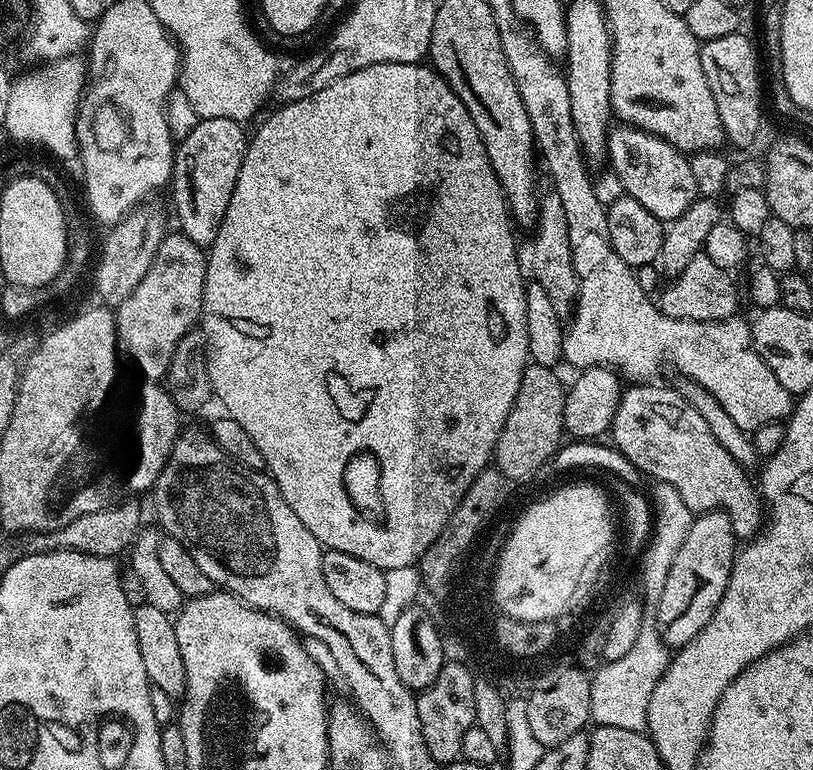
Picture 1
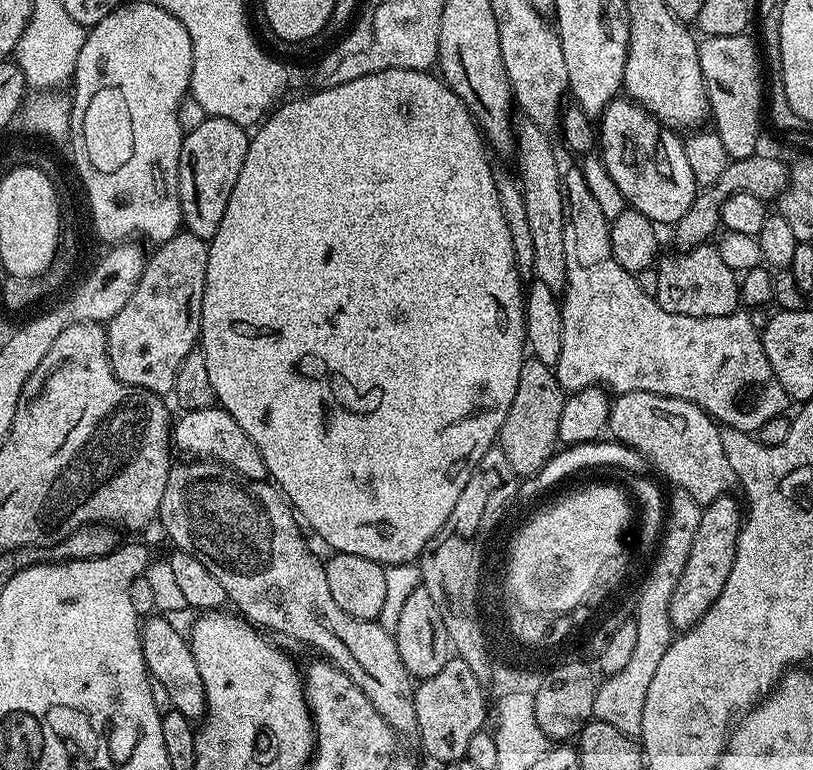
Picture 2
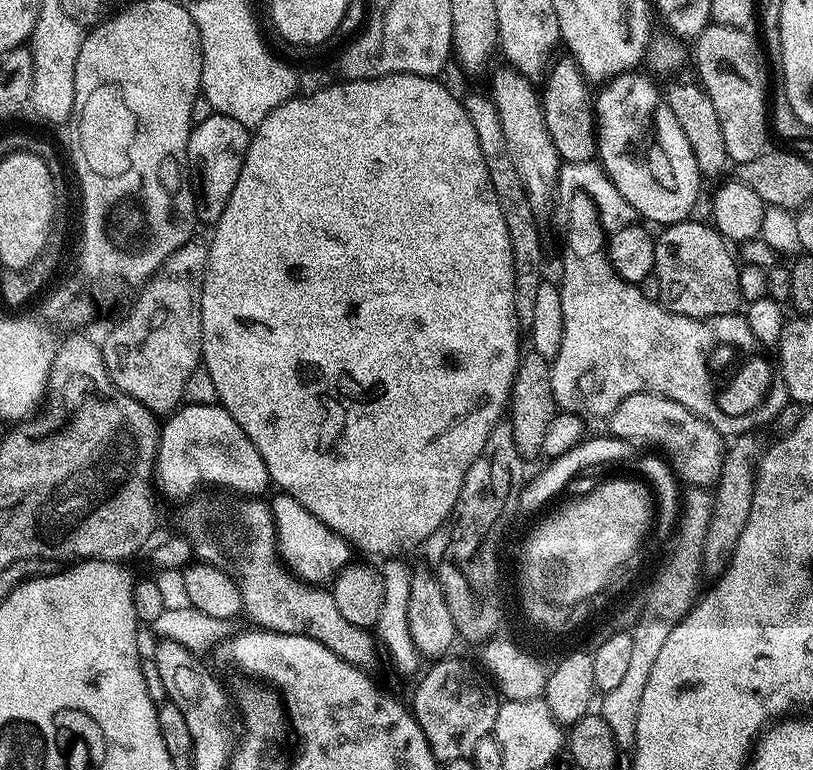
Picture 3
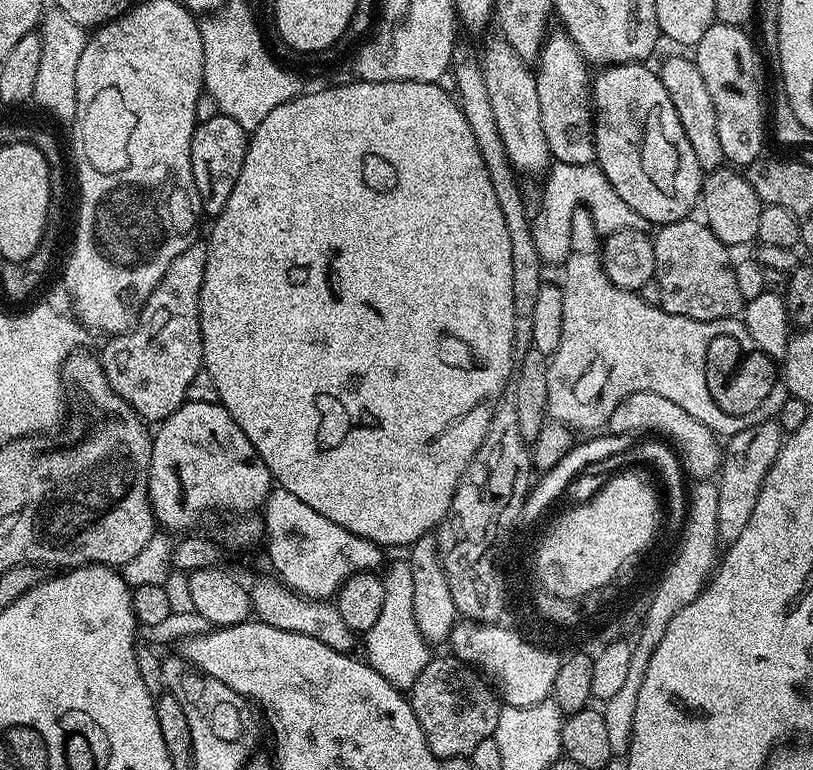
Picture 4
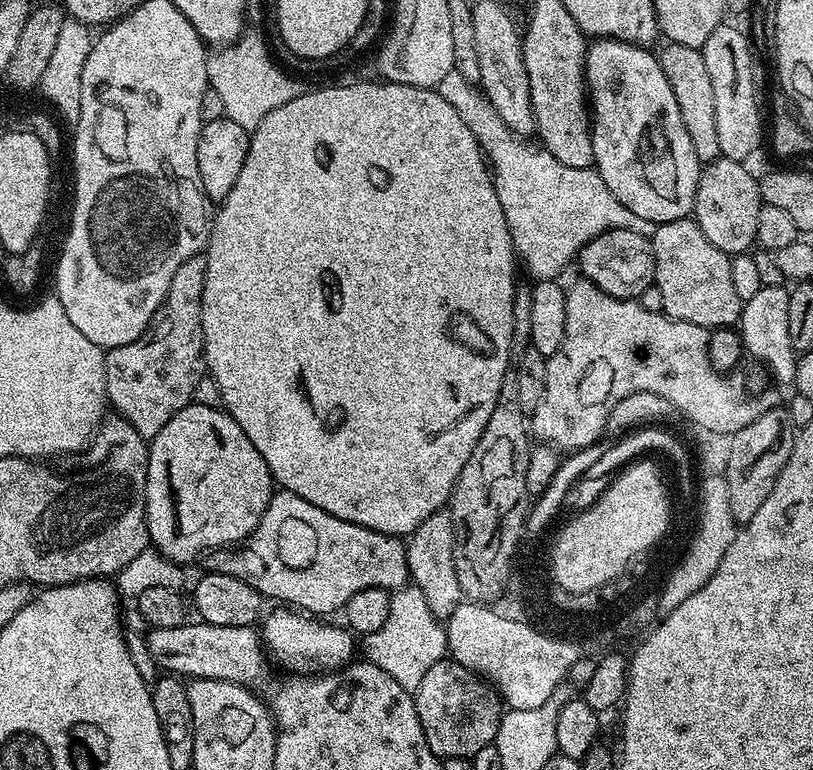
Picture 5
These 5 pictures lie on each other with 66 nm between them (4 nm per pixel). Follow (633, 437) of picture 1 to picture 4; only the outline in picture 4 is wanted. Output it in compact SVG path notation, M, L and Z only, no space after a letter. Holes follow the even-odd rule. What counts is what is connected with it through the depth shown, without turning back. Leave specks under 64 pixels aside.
M639 392L622 398L622 402L618 402L618 406L614 406L614 414L610 414L606 428L609 433L614 435L649 432L647 434L649 437L659 438L666 442L668 447L676 452L684 472L693 481L715 477L722 463L722 444L717 433L702 426L702 422L698 422L698 418L686 414L686 410L682 410L682 406L674 406L674 402L670 402L670 398L662 398L662 394Z

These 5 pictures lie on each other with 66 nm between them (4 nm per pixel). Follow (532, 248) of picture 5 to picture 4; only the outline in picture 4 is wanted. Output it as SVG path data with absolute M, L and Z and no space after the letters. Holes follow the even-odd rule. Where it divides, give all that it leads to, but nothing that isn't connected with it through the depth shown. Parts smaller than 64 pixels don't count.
M593 162L582 166L553 163L547 177L548 189L540 200L540 209L531 217L534 245L545 265L563 265L570 252L570 218L574 218L574 210L581 206L587 208L594 218L594 226L601 237L614 234L618 230L638 230L648 232L650 225L638 210L630 210L622 198L618 198L618 190L610 186L606 174L600 165Z

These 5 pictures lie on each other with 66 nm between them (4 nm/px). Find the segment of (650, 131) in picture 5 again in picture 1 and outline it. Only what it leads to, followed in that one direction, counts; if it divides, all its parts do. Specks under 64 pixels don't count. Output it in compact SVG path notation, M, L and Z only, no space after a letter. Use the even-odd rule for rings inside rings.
M631 126L613 127L608 134L608 160L611 171L615 172L617 178L622 182L625 193L638 202L642 202L642 206L646 206L646 210L650 210L650 214L654 214L662 221L667 222L678 218L698 198L698 192L696 192L698 181L692 173L689 157L680 149L675 148L669 140L662 139L661 136L655 136L649 132L643 132L641 128Z

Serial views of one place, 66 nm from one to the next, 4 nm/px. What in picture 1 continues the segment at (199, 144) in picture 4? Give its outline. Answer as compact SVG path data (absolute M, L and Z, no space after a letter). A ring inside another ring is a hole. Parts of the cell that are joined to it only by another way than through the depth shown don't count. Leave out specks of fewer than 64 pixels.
M230 118L197 119L194 130L190 130L190 134L186 134L186 138L175 145L170 181L172 204L176 207L179 231L199 248L211 248L214 238L218 238L218 226L222 226L222 218L226 218L226 206L230 206L230 194L234 194L238 170L242 170L242 162L248 149L250 136L247 131L244 133L244 128L245 125L241 121Z

